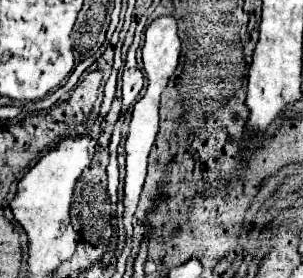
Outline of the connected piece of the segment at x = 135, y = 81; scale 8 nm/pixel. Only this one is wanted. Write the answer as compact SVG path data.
M128 55L128 61L124 65L124 77L122 77L124 85L122 85L122 93L124 93L124 109L128 109L136 99L138 99L138 93L144 85L144 73L140 71L134 55Z

